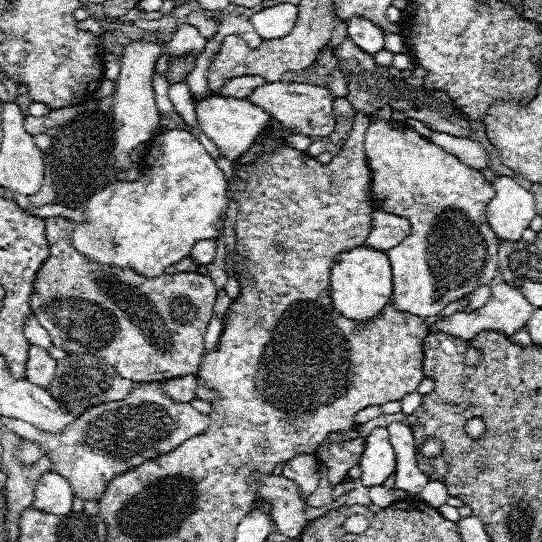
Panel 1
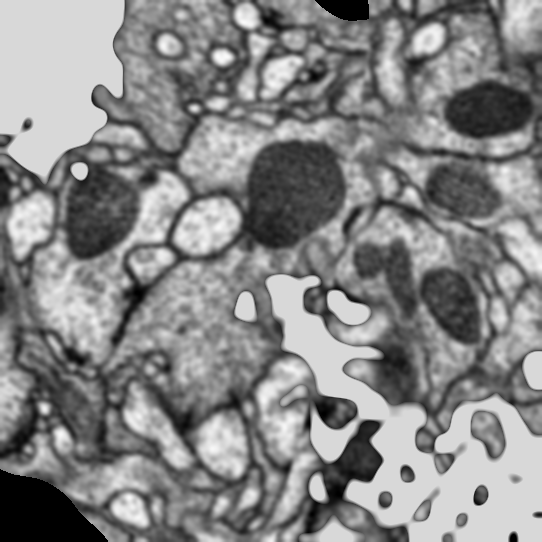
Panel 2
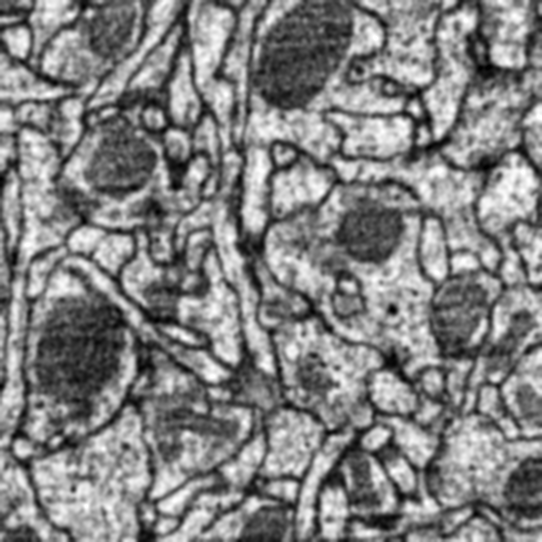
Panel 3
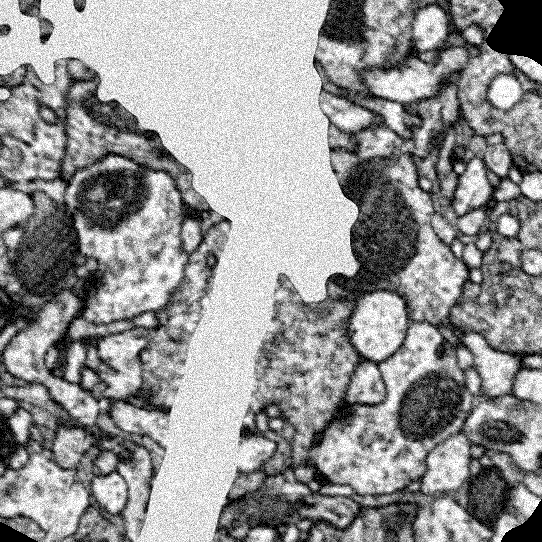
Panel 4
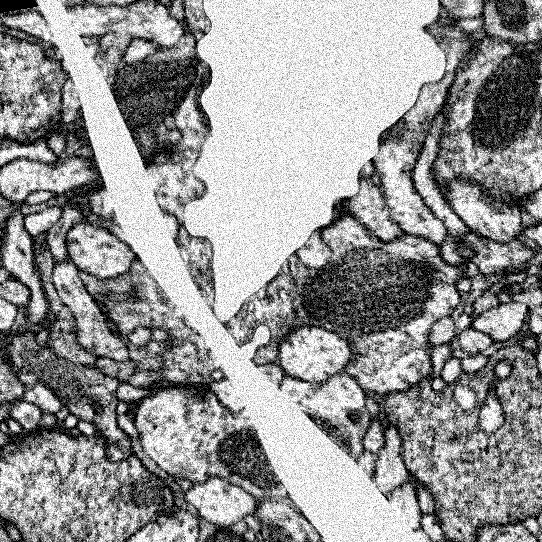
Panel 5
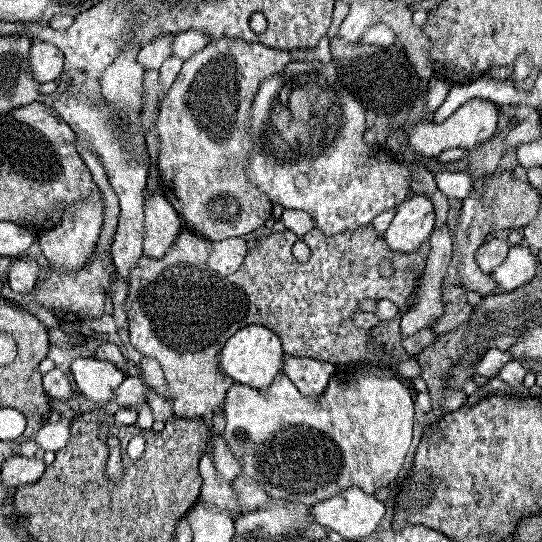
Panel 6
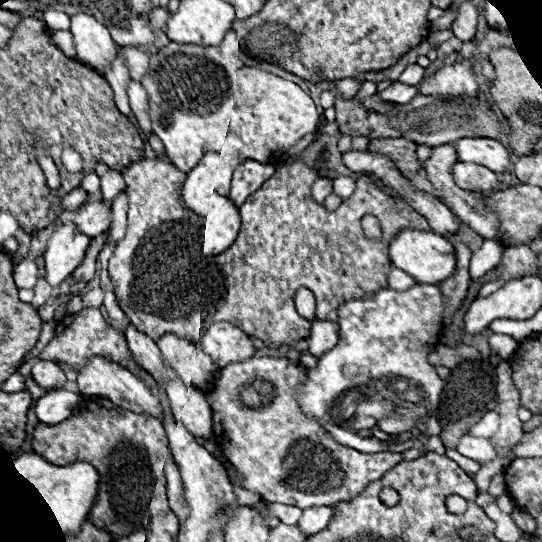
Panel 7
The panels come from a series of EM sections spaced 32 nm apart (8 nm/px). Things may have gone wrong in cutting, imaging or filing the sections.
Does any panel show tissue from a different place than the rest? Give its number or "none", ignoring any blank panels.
3

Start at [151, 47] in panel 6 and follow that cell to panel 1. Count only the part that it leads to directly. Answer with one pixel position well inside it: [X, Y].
[41, 370]

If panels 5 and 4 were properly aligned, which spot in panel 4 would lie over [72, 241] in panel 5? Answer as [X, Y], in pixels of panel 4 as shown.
[109, 359]

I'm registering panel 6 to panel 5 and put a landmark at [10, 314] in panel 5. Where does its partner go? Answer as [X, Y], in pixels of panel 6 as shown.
[502, 274]

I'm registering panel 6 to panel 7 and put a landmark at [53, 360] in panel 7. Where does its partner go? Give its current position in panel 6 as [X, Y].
[35, 286]

